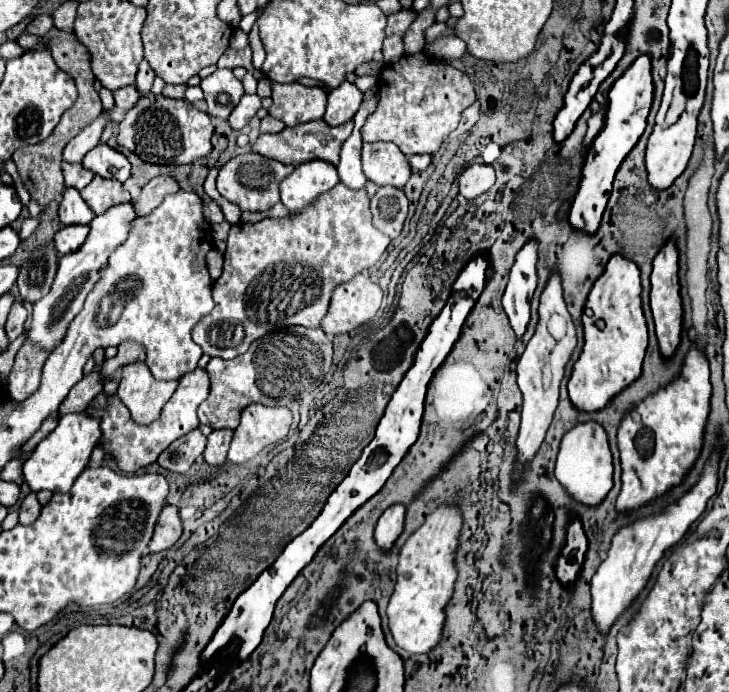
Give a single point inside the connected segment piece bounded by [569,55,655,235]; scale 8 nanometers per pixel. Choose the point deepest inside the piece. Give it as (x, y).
(630, 98)

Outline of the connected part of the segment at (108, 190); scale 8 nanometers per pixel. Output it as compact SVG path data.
M95 177L85 189L81 189L81 197L93 209L95 215L105 213L109 207L131 201L129 191L117 179Z

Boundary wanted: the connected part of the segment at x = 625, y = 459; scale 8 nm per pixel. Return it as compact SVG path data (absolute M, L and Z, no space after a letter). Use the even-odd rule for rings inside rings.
M693 343L685 355L683 369L677 379L665 385L665 389L635 403L621 419L617 429L617 443L621 453L621 493L617 497L617 509L635 509L647 501L663 495L669 487L681 483L683 475L693 467L701 453L703 429L709 415L711 383L707 357Z

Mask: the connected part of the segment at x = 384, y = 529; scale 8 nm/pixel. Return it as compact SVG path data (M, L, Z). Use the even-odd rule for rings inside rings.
M391 505L377 521L375 527L375 543L381 547L381 551L389 551L397 537L403 531L403 521L405 521L405 507L403 505Z

